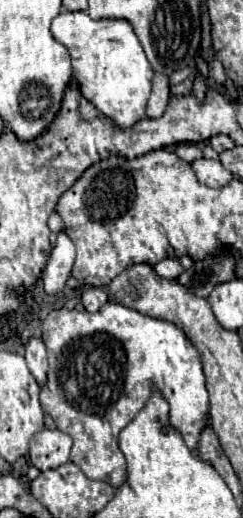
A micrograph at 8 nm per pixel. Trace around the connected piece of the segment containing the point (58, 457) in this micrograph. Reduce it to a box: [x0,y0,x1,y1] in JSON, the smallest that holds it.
[31,429,71,471]

